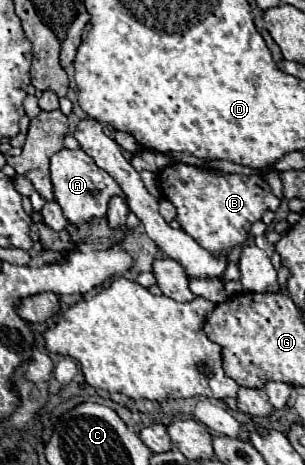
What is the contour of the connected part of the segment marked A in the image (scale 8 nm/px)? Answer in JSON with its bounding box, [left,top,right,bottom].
[51,149,125,225]

